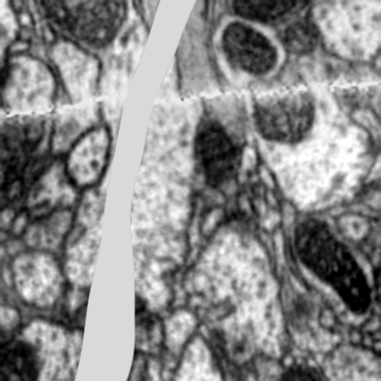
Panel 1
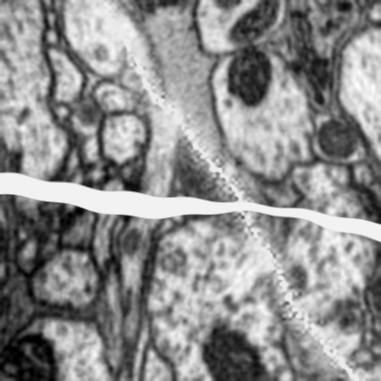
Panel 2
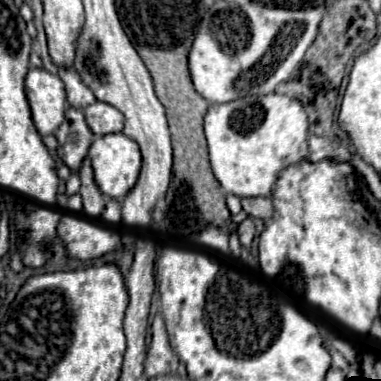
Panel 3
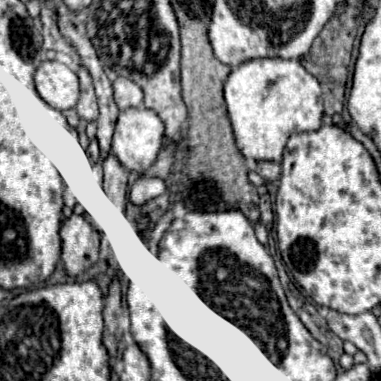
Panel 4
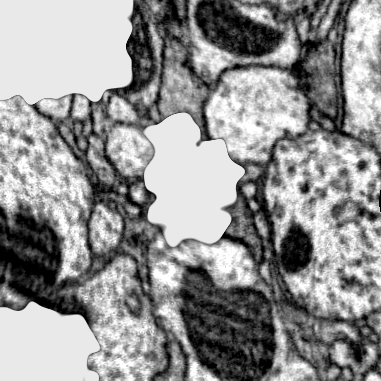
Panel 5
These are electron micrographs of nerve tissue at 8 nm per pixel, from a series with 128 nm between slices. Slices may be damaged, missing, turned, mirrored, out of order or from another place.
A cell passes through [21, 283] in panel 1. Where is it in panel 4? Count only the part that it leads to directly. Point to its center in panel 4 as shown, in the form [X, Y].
[81, 243]

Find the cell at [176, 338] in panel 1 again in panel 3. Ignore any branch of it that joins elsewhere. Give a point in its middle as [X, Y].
[160, 360]

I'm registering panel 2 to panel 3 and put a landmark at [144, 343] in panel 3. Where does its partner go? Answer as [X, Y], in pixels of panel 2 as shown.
[136, 380]

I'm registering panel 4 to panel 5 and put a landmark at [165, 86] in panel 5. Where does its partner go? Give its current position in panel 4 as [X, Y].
[187, 65]

